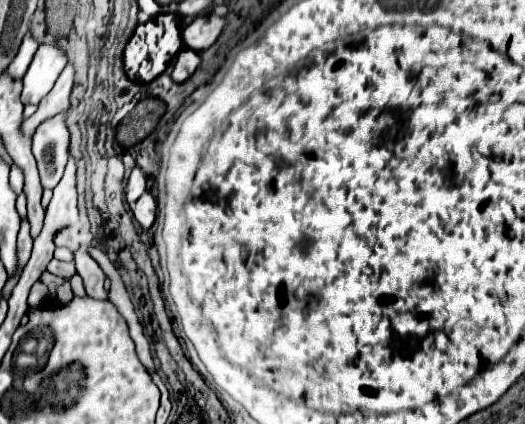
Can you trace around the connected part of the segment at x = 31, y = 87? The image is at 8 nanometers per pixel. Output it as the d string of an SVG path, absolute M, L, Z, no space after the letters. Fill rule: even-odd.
M41 43L25 77L23 77L23 93L21 101L37 105L55 85L59 73L67 65L67 53L59 47L59 43Z

